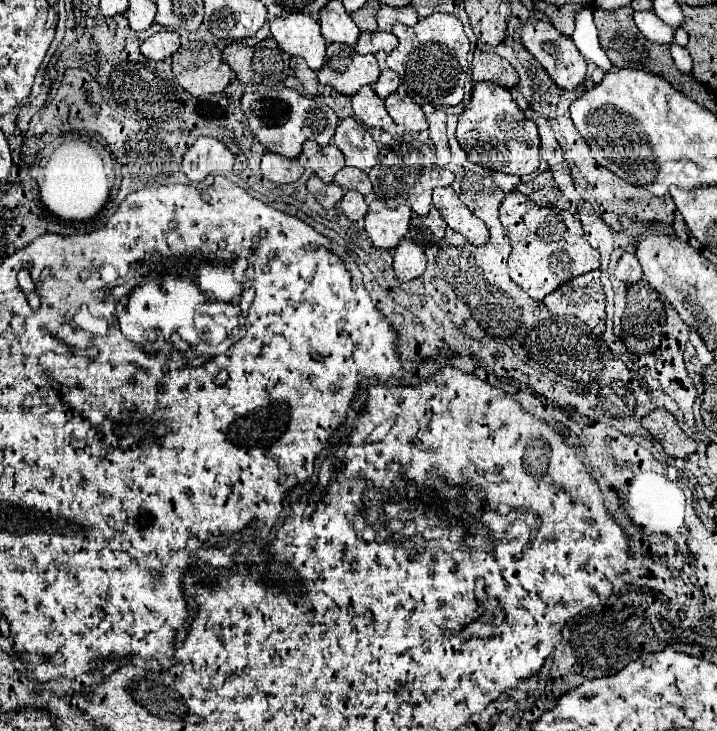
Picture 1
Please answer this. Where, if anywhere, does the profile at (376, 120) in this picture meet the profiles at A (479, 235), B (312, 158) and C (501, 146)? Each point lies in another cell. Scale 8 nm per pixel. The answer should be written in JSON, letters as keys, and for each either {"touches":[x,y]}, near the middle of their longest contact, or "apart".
{"A":"apart","B":"apart","C":"apart"}

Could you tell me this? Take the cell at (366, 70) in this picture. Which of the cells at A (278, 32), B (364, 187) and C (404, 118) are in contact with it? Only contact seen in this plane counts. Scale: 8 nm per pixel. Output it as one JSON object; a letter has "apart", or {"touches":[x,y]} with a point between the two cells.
{"A":{"touches":[324,58]},"B":"apart","C":"apart"}

